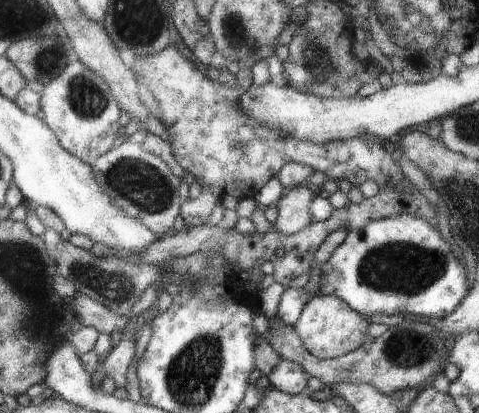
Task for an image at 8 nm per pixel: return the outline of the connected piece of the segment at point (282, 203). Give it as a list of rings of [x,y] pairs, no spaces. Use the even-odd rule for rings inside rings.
[[[311,185],[288,189],[275,205],[278,218],[273,225],[273,229],[284,234],[292,234],[311,224],[313,221],[309,204],[315,197],[316,191]]]

